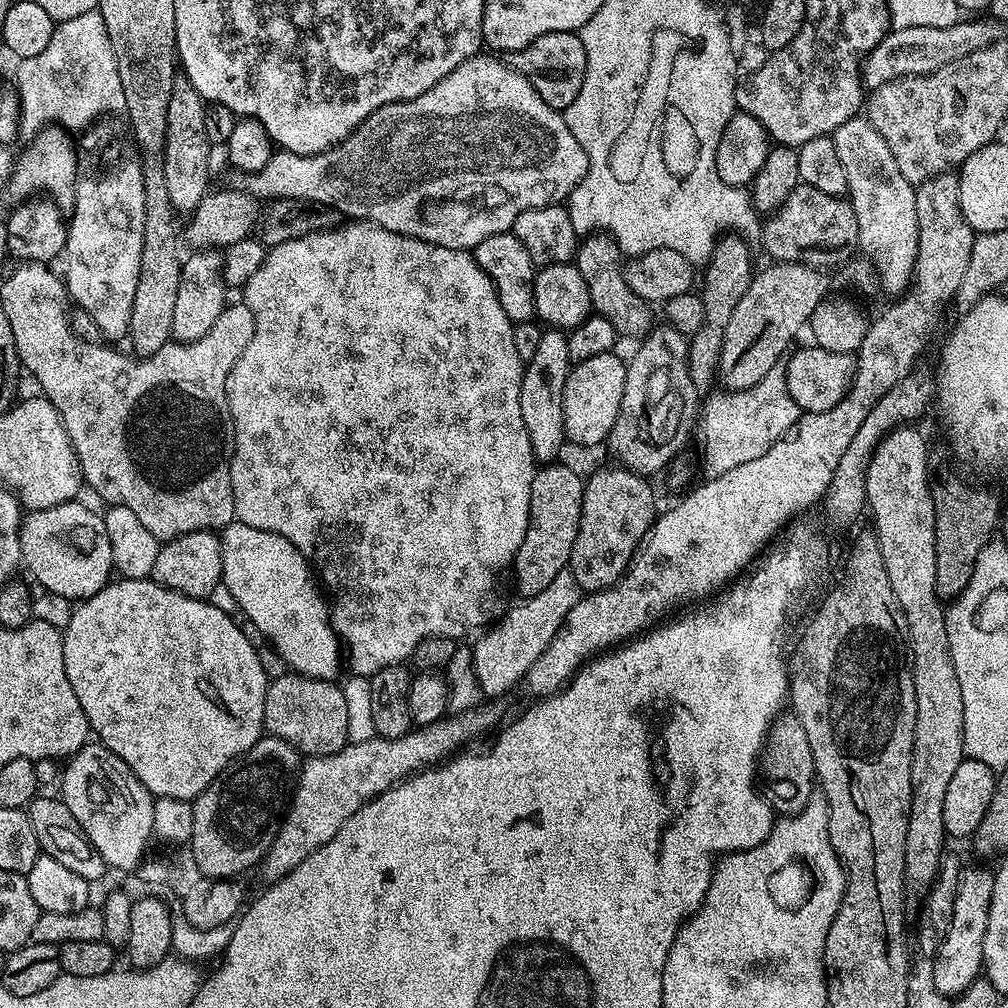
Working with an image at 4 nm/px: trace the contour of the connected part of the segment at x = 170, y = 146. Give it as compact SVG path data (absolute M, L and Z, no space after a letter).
M183 76L172 82L169 105L166 114L166 142L164 143L163 169L165 171L166 192L173 209L182 214L190 214L196 209L210 185L210 151L212 145L206 138L205 122L206 104L194 90L191 82Z

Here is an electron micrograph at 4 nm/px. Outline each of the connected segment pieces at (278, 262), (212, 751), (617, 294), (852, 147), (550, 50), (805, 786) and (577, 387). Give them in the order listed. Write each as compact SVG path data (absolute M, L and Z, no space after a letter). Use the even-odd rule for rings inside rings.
M353 219L351 222L341 223L330 230L322 230L308 234L302 238L294 238L290 242L282 242L278 246L267 249L264 254L262 266L254 278L245 282L242 289L242 302L254 316L254 336L242 350L238 362L228 375L228 405L232 415L232 465L230 466L230 482L234 494L236 507L236 520L246 526L254 526L258 530L270 530L286 538L295 548L304 555L304 559L314 569L315 575L322 581L323 587L332 591L330 596L330 615L332 629L340 637L343 651L346 653L346 664L352 667L351 671L357 676L371 678L375 672L389 668L395 664L404 664L411 657L418 642L428 635L449 636L459 641L460 636L467 632L475 633L484 620L484 603L492 592L492 583L500 572L500 567L511 565L516 559L518 546L522 546L522 538L526 538L526 526L530 514L530 486L538 467L536 455L530 446L530 434L526 430L526 422L522 422L522 402L520 401L520 387L524 377L525 361L518 358L518 350L514 346L514 321L502 310L502 302L498 302L498 294L494 290L494 282L490 282L488 275L478 266L471 251L463 248L447 248L431 244L418 238L410 238L398 234L394 230L386 230L368 220Z
M113 579L98 594L90 599L77 603L72 609L70 622L62 629L64 637L64 661L66 662L66 678L70 678L70 686L74 686L74 694L78 694L78 702L82 702L82 710L88 719L89 729L95 739L105 748L122 758L126 766L146 786L153 797L178 798L189 802L195 801L197 796L216 780L218 773L229 762L241 756L250 746L260 741L264 732L264 703L268 689L269 673L264 673L264 664L252 645L252 640L219 608L208 600L190 598L186 594L178 594L166 586L157 584L155 580L125 580Z
M601 232L587 235L576 249L574 263L582 274L582 282L586 282L586 290L590 290L590 302L595 315L610 318L610 322L614 322L614 330L621 337L643 338L648 335L654 324L653 309L648 301L638 298L638 294L630 290L624 277L620 247L611 236Z
M857 114L842 122L842 126L838 126L831 137L838 154L838 162L842 162L842 170L846 174L847 195L858 218L859 251L874 265L881 289L903 294L909 291L913 281L912 268L916 265L920 241L916 217L916 189L910 182L906 182L902 170L898 170L898 162L894 162L894 154L886 138L882 138L882 134L878 134L878 130L863 115Z
M576 32L542 34L542 38L534 38L530 46L507 53L506 62L514 71L521 72L541 98L557 110L568 108L570 102L578 98L578 90L582 90L586 78L586 50Z
M784 714L772 725L768 739L764 745L762 759L758 765L762 780L776 797L770 803L781 817L796 816L808 805L818 788L814 754L810 750L810 738L806 738L806 730L802 730L802 722L794 714Z
M615 351L603 352L571 365L566 386L562 390L564 434L571 443L573 440L584 448L592 448L607 441L622 406L622 390L626 390L628 365L616 355Z

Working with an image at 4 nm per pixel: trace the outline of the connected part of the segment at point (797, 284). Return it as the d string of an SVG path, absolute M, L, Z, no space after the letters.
M772 262L769 265L753 275L746 294L742 294L738 306L734 306L734 314L730 314L730 322L726 322L718 380L730 392L742 392L762 382L762 378L781 363L782 357L793 347L792 339L805 331L815 307L830 292L824 277L827 275L811 264Z

